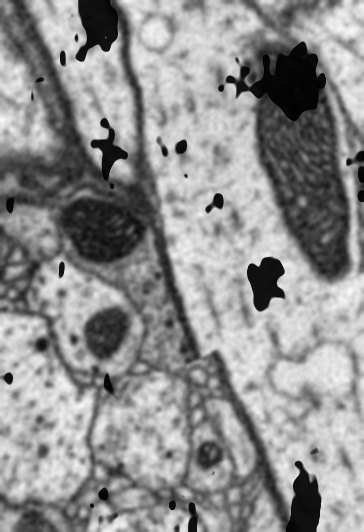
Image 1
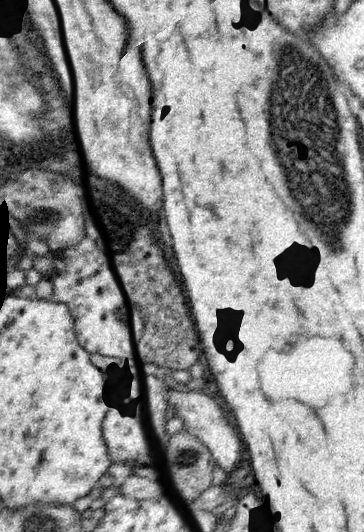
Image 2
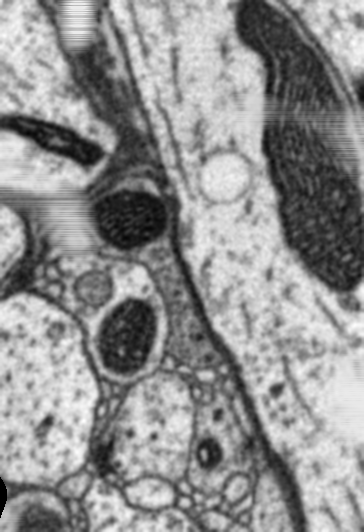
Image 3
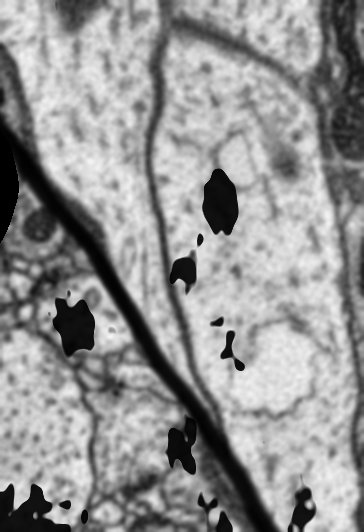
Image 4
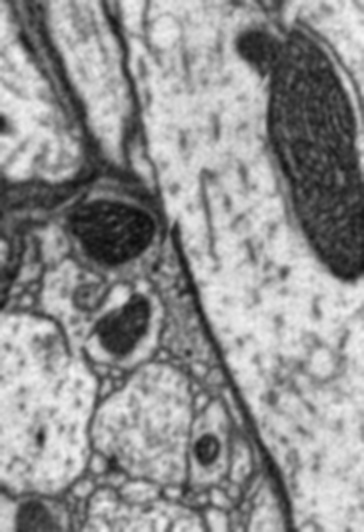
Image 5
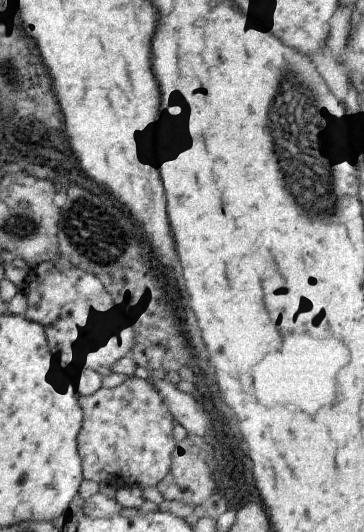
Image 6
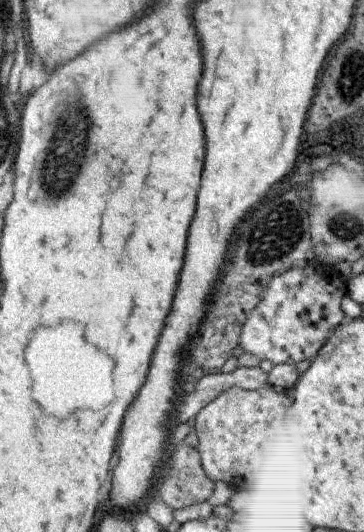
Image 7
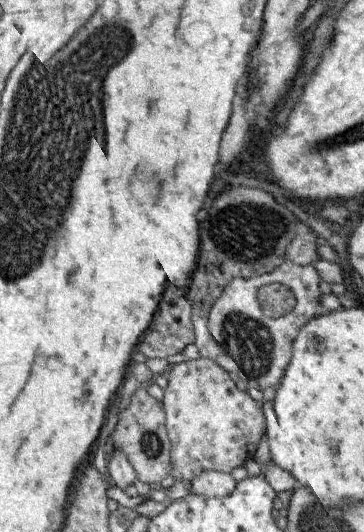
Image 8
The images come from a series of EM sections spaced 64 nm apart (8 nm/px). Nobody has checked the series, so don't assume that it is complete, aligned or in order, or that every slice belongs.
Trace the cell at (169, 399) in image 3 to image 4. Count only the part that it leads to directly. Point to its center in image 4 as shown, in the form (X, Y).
(136, 441)

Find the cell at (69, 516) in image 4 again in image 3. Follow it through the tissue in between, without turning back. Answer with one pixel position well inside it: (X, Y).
(33, 393)

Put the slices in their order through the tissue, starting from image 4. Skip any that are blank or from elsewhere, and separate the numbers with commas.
4, 7, 6, 2, 1, 5, 8, 3

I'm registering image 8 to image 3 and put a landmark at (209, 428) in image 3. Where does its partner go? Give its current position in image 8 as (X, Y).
(147, 417)

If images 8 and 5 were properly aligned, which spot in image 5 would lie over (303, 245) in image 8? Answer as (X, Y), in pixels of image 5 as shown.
(63, 242)

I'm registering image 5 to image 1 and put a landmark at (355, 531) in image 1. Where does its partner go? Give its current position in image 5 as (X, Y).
(351, 526)

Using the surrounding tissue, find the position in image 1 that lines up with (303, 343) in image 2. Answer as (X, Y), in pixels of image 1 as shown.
(309, 345)

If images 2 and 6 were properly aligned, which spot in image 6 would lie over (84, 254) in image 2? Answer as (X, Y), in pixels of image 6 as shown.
(64, 266)

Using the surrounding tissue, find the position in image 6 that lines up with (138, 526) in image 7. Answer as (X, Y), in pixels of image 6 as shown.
(225, 526)

